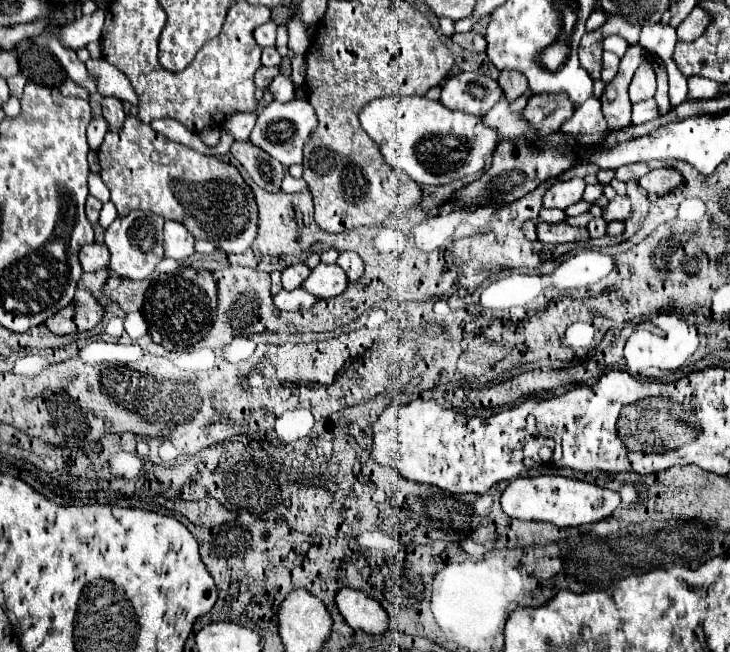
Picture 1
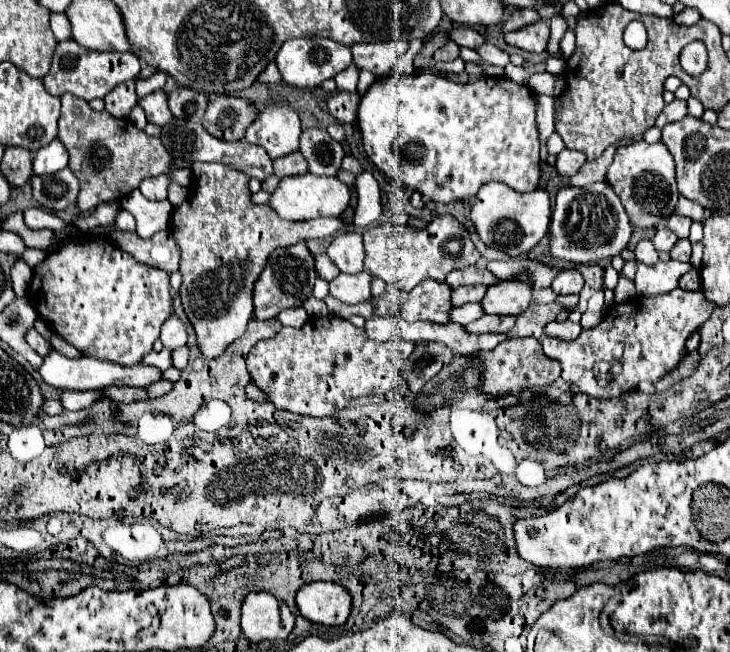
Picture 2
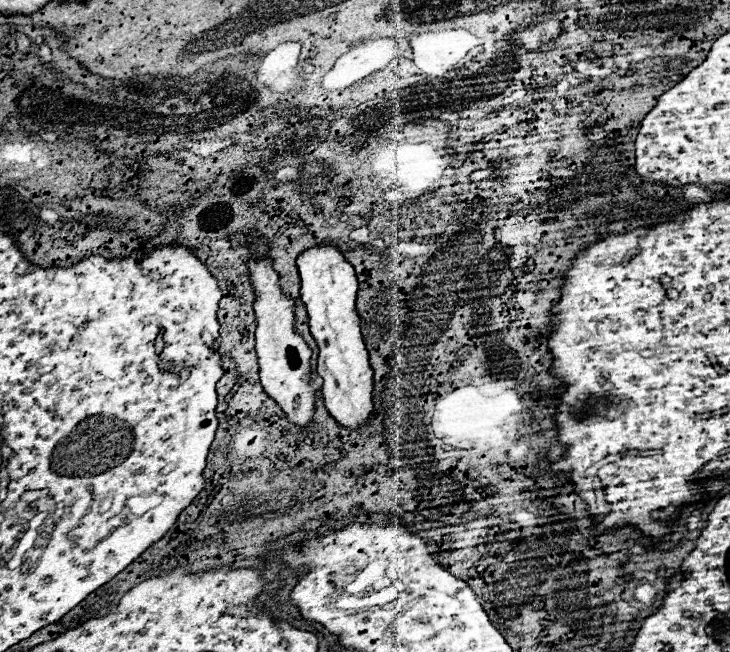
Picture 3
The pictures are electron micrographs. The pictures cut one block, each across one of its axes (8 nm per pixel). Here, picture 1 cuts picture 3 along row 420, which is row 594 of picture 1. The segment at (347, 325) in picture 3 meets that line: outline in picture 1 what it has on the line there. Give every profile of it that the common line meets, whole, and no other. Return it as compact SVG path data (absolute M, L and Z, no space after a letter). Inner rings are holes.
M342 588L336 594L336 606L352 630L382 636L390 630L390 618L382 606L360 590Z

